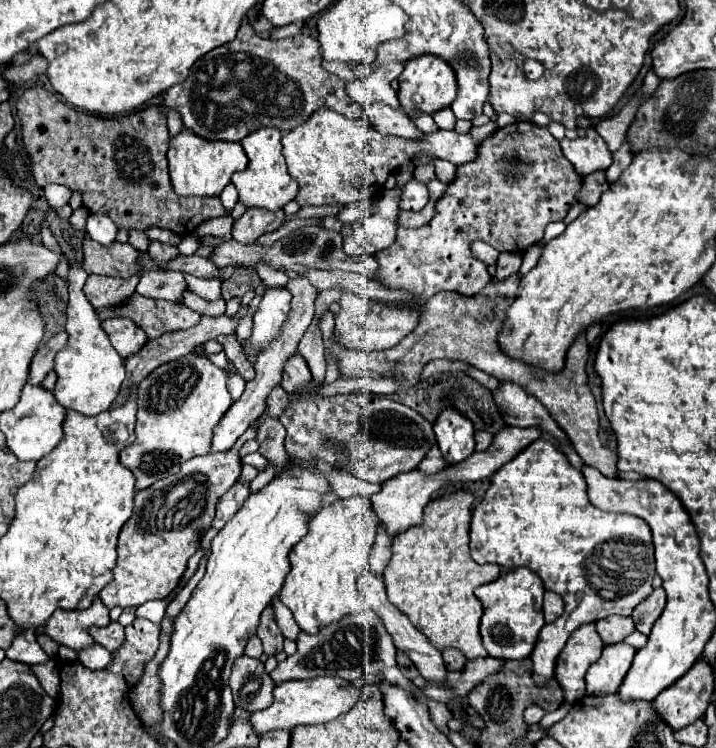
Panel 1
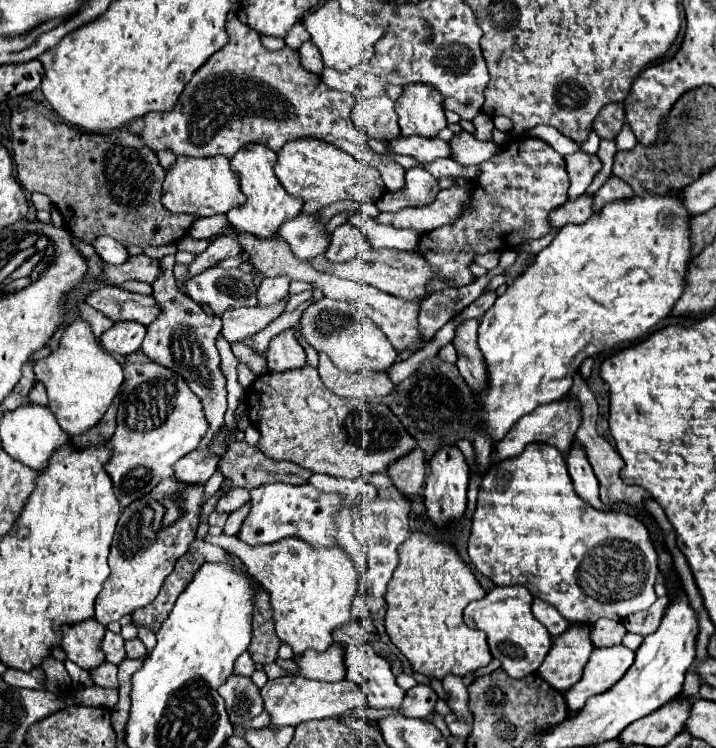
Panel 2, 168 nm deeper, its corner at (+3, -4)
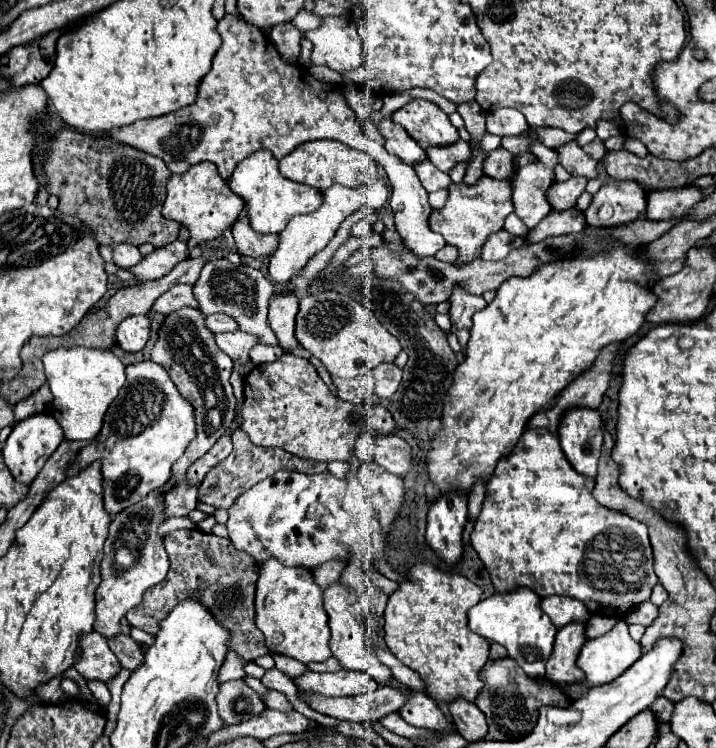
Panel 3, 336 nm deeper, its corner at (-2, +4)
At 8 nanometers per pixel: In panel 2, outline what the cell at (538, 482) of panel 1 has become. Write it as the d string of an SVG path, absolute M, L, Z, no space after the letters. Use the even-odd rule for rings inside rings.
M533 442L529 444L523 454L513 456L509 460L501 460L491 464L491 468L487 470L487 474L483 476L481 488L479 488L479 496L477 496L477 510L473 516L473 528L471 528L471 536L469 536L469 544L467 544L467 554L473 562L473 566L487 576L495 586L513 586L513 584L521 584L525 586L535 598L541 598L549 604L553 604L571 624L587 624L593 626L599 618L611 618L611 620L625 620L629 614L639 612L639 610L647 610L655 600L655 590L653 584L657 580L659 574L659 558L655 552L655 546L649 540L647 528L631 514L623 514L623 512L605 512L605 510L595 510L593 506L589 506L587 502L583 502L575 490L573 490L573 482L569 478L567 466L565 466L565 458L563 454L549 446L549 444L541 444L541 442Z

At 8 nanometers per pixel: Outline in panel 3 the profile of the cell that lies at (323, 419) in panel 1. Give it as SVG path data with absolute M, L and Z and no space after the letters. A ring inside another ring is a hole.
M284 354L274 362L256 366L244 378L244 398L246 400L242 406L242 416L244 416L242 428L248 432L250 440L256 446L266 446L266 448L276 446L300 458L322 460L322 462L334 462L334 460L350 462L350 458L356 454L356 442L364 430L374 432L376 436L394 434L396 430L396 422L384 406L374 406L370 410L366 404L350 404L346 400L340 400L330 392L330 388L324 384L324 380L320 378L318 370L310 364L310 360L294 354Z

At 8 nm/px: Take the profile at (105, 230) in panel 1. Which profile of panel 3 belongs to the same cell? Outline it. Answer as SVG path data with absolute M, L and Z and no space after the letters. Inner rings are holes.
M116 244L114 246L114 264L120 268L130 268L142 260L140 250L134 244Z

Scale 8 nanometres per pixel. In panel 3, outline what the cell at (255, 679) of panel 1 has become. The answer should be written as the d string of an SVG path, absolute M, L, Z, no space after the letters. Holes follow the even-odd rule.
M242 678L220 684L216 700L220 716L222 720L226 720L226 724L238 724L240 720L250 720L266 708L260 696Z

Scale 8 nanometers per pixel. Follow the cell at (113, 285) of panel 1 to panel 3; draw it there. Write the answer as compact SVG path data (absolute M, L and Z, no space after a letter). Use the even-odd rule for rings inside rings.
M178 284L174 288L170 288L168 292L164 292L150 308L150 312L154 314L170 314L182 306L192 306L198 308L194 296L192 296L192 286L190 284Z

